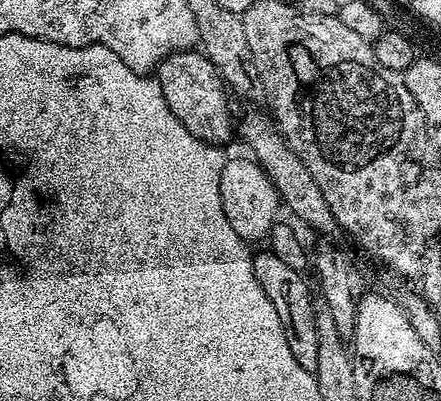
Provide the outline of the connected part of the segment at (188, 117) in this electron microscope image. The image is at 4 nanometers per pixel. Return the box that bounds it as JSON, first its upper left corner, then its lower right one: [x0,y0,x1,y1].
[156,48,236,148]

